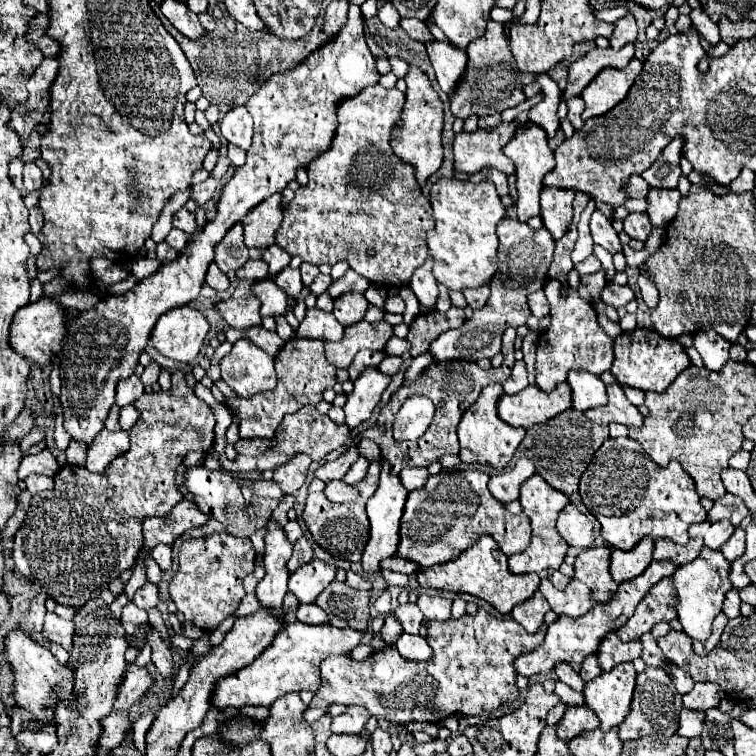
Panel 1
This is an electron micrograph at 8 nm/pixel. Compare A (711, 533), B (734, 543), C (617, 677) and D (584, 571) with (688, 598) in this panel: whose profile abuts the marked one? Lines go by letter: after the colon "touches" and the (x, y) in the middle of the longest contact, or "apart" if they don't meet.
A: touches (712, 548)
B: touches (724, 556)
C: apart
D: apart

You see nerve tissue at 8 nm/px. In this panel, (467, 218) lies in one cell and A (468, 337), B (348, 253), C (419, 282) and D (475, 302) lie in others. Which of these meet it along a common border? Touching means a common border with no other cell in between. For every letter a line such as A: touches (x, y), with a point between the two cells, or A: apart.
A: touches (497, 240)
B: touches (431, 228)
C: touches (431, 269)
D: touches (475, 287)

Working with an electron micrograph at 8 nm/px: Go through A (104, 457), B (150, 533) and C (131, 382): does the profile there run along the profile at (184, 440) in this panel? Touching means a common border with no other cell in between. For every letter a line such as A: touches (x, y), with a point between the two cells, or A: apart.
A: touches (113, 460)
B: touches (154, 516)
C: touches (138, 397)

